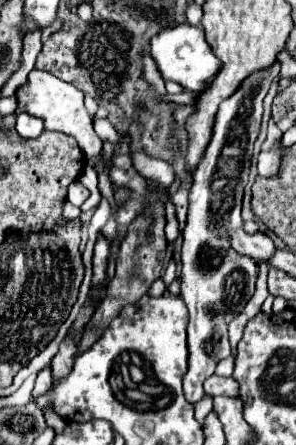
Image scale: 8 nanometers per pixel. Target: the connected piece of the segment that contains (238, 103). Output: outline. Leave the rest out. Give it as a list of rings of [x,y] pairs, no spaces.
[[[276,62],[274,66],[266,70],[258,70],[252,76],[248,76],[238,92],[224,100],[220,104],[220,110],[216,114],[216,124],[214,124],[214,134],[212,140],[206,148],[206,154],[202,162],[198,164],[194,172],[194,182],[190,188],[190,208],[188,208],[188,222],[186,228],[182,230],[182,290],[180,298],[186,302],[188,312],[190,312],[190,324],[188,324],[188,374],[184,376],[184,396],[188,402],[196,404],[202,396],[202,382],[214,374],[216,364],[222,358],[230,356],[230,344],[228,344],[228,324],[244,310],[248,298],[254,294],[254,284],[258,276],[258,264],[248,258],[238,254],[230,246],[230,230],[242,228],[242,218],[240,218],[240,204],[242,204],[242,190],[246,186],[246,176],[250,170],[250,158],[252,150],[250,144],[254,144],[258,130],[260,130],[260,120],[262,120],[262,100],[268,94],[268,88],[272,80],[280,74],[280,64]]]

